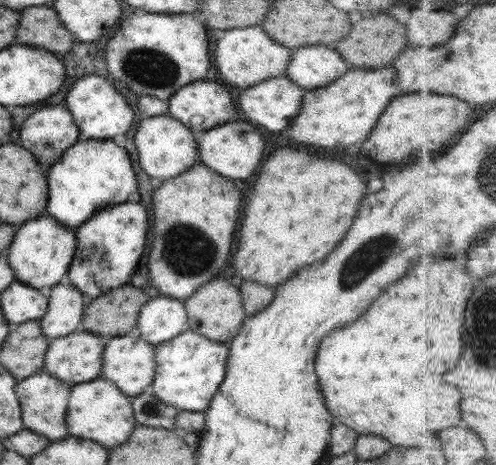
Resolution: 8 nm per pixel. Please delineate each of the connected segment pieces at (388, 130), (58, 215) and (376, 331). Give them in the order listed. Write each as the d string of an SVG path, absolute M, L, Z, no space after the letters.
M407 94L393 98L381 116L377 118L375 126L371 128L369 136L361 144L361 152L367 154L373 162L385 164L391 160L395 164L407 164L411 158L417 156L437 156L445 154L451 146L457 144L457 136L461 136L469 124L475 104L467 104L455 96L439 96L439 94Z
M111 139L75 141L47 170L47 214L75 229L95 211L133 198L137 188L127 152Z
M443 260L443 262L435 262L435 264L415 264L413 268L409 268L407 272L405 272L405 276L403 278L399 278L397 282L395 282L395 294L393 292L383 292L369 308L367 308L367 312L363 312L355 322L351 322L351 324L347 324L347 326L343 326L343 328L339 328L339 330L331 330L331 332L327 332L327 336L323 336L323 340L319 342L317 347L317 352L315 352L315 374L317 374L317 382L319 382L319 390L321 390L321 394L323 394L323 400L325 400L325 408L331 412L331 418L335 420L335 422L339 422L339 424L347 424L347 428L351 428L355 434L375 434L375 436L381 436L381 438L385 438L391 447L393 446L401 446L403 448L413 448L415 444L419 444L421 446L421 442L425 442L423 440L423 434L429 434L429 440L431 440L431 434L433 432L441 432L441 430L447 430L447 428L453 428L453 426L459 426L461 424L461 390L457 388L457 386L453 386L453 384L449 384L449 382L443 382L443 374L447 372L447 370L451 370L451 368L455 368L457 366L457 362L461 360L461 356L463 356L463 334L461 334L461 330L463 330L463 326L465 326L465 310L467 310L467 300L469 300L469 296L473 294L473 290L475 290L475 284L473 284L473 280L469 278L469 274L467 274L467 268L463 266L463 264L457 264L457 262L453 262L453 260Z

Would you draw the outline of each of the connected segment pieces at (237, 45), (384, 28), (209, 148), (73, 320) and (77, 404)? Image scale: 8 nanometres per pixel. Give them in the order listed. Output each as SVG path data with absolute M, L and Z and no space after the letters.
M260 26L230 28L222 35L211 54L221 80L225 80L235 88L249 88L251 84L257 84L267 78L283 76L291 52L275 44L275 41L271 40Z
M373 14L369 18L363 18L350 24L349 32L343 40L337 42L335 50L345 60L345 64L355 68L383 68L408 46L406 30L402 18L385 16L385 14Z
M229 122L204 131L196 140L198 162L210 168L213 172L225 178L239 178L245 180L255 174L261 158L265 158L263 140L251 124L245 122Z
M68 282L56 284L46 293L47 306L43 316L37 320L41 334L47 342L80 329L83 306L87 300Z
M99 378L70 386L64 423L69 436L93 440L103 448L123 444L137 424L133 420L129 397L121 394L108 380Z

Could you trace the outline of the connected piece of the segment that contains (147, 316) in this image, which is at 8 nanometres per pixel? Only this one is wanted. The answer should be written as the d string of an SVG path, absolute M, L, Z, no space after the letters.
M158 295L140 308L135 334L149 344L159 345L177 336L184 322L186 314L182 301Z

